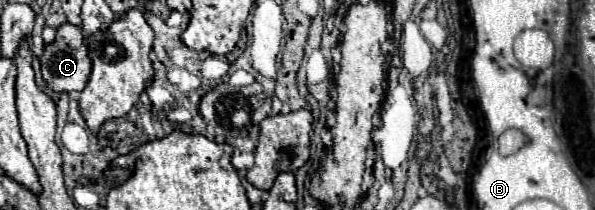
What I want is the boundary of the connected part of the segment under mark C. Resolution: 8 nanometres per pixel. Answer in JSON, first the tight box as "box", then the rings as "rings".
{"box":[40,22,92,92],"rings":[[[70,22],[58,26],[56,40],[52,44],[44,46],[44,54],[40,58],[40,64],[42,64],[42,78],[46,80],[50,90],[54,90],[54,92],[72,92],[72,90],[80,92],[86,86],[88,76],[92,72],[92,60],[88,56],[88,46],[86,46],[82,28],[74,26]]]}

